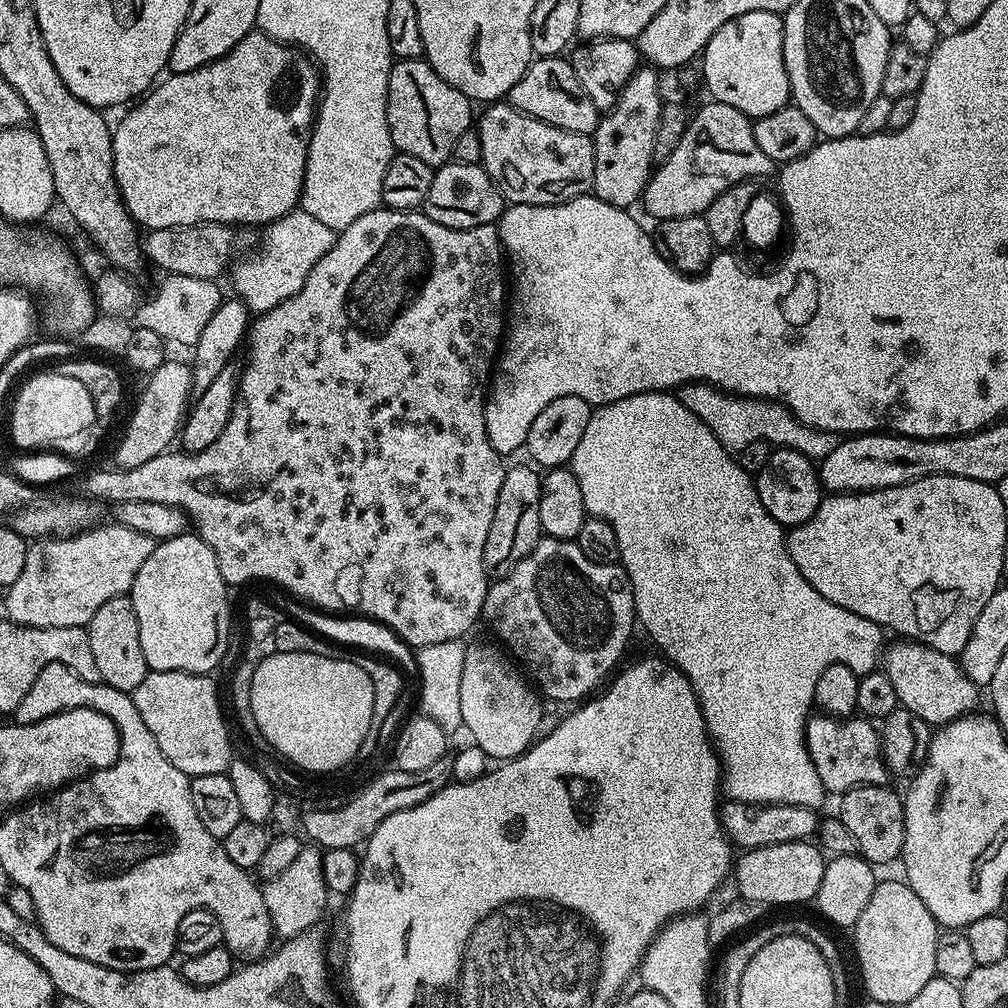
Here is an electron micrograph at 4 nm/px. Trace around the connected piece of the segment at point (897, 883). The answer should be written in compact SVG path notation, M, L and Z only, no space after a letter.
M881 879L877 883L874 894L870 894L870 902L866 902L866 910L862 910L862 918L858 918L854 935L860 976L871 999L886 1002L889 1006L907 1006L910 998L914 998L914 994L936 975L936 919L903 879Z

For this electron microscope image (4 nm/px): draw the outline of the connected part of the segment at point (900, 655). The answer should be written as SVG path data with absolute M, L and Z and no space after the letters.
M907 638L897 639L897 644L889 643L882 653L882 671L884 677L894 686L897 705L910 714L918 714L929 726L941 726L957 720L960 717L975 713L976 703L982 700L981 689L968 677L960 667L957 657L947 656L925 644L917 644Z

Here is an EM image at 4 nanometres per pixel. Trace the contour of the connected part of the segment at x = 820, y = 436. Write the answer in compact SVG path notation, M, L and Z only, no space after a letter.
M686 384L679 389L678 395L684 403L685 413L689 417L706 422L714 438L718 438L724 449L733 454L746 450L750 442L764 440L776 448L789 448L802 454L807 460L819 462L826 458L826 454L833 452L838 443L833 433L806 426L792 416L789 408L770 400L753 400L747 396L721 392L710 384Z

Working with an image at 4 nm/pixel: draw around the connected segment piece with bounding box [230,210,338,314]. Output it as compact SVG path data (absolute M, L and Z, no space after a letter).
M293 210L282 218L272 221L263 229L264 241L257 252L249 254L245 260L237 259L231 265L232 288L235 299L248 307L249 313L259 314L278 306L286 298L302 290L302 282L314 270L314 266L334 246L338 235L337 229L325 226L302 210Z

